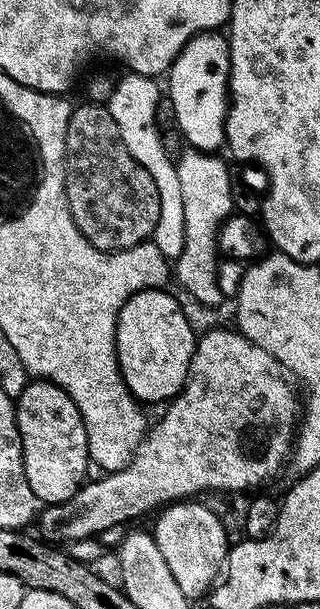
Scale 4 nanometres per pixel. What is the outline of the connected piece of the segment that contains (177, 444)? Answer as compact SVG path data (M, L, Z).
M212 328L205 336L201 335L196 341L196 349L192 355L192 365L188 371L188 381L184 383L184 391L175 397L167 405L164 417L156 425L147 429L144 441L138 446L138 450L133 454L132 460L122 470L109 472L101 475L101 480L85 483L71 498L61 504L49 504L39 513L38 525L40 524L39 535L48 542L63 542L66 540L90 539L99 537L101 532L110 530L110 526L119 524L127 525L128 520L136 520L139 516L144 516L147 512L155 513L161 506L167 506L173 502L184 502L189 498L196 498L199 492L244 492L247 488L256 488L259 484L264 484L267 480L272 480L280 472L280 467L287 465L290 460L292 445L296 439L298 431L298 417L302 412L301 401L296 401L297 389L287 384L283 380L283 375L275 376L272 373L273 365L270 363L270 357L258 347L248 341L239 330L228 328Z

